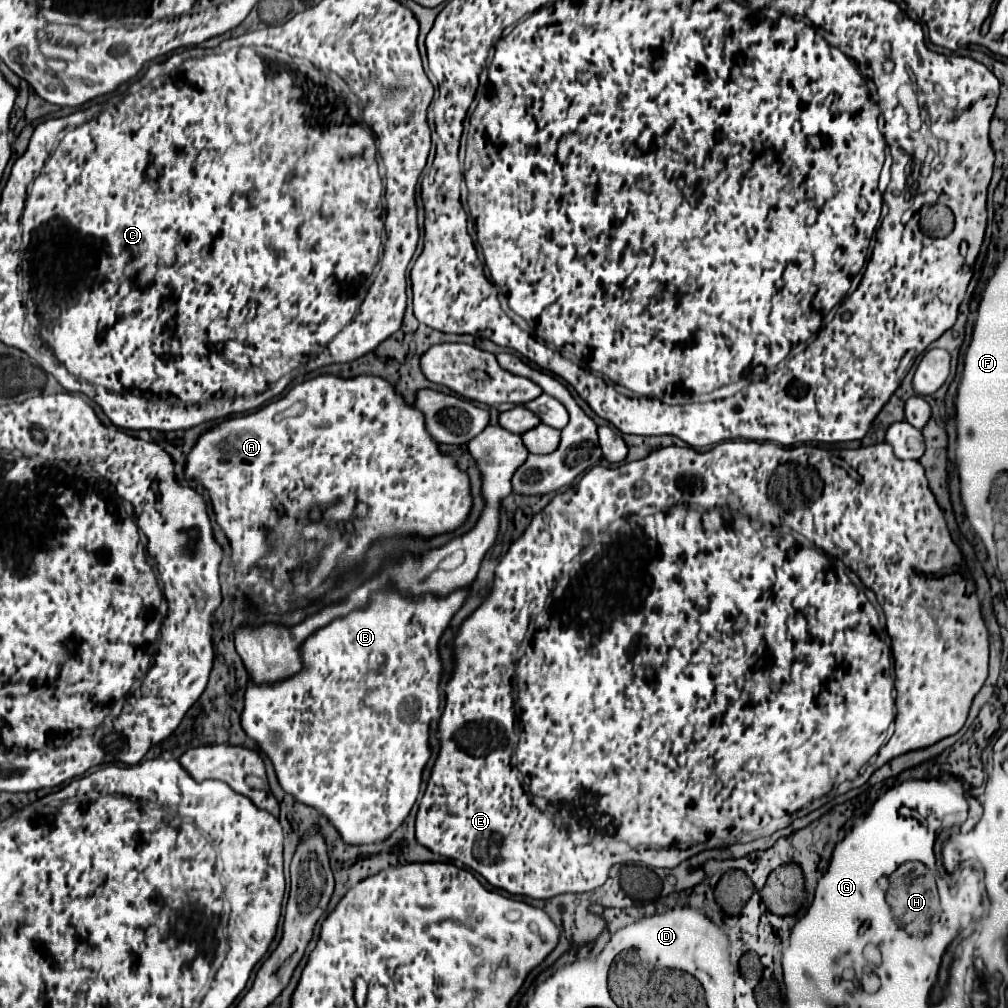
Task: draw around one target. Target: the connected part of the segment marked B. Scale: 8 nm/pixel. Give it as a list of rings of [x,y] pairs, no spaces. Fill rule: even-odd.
[[[386,589],[378,591],[372,595],[372,601],[368,609],[358,609],[352,611],[344,619],[336,619],[330,625],[322,627],[316,631],[312,637],[306,639],[302,645],[302,659],[304,659],[304,669],[294,675],[288,681],[280,681],[276,685],[254,685],[252,681],[248,683],[246,697],[244,697],[244,711],[242,711],[242,729],[246,731],[248,737],[252,737],[260,749],[270,757],[274,763],[278,781],[282,789],[290,795],[294,795],[298,801],[314,807],[320,815],[326,815],[330,823],[340,831],[342,839],[350,845],[364,845],[364,843],[376,843],[386,839],[410,813],[418,793],[420,793],[420,781],[422,781],[422,769],[430,757],[428,749],[428,725],[435,716],[440,716],[439,705],[442,692],[438,692],[443,673],[443,664],[438,651],[438,639],[442,637],[444,629],[448,627],[452,615],[460,609],[468,595],[468,589],[460,589],[450,593],[448,597],[402,597],[400,593]],[[368,673],[374,673],[372,677],[366,677]]]

